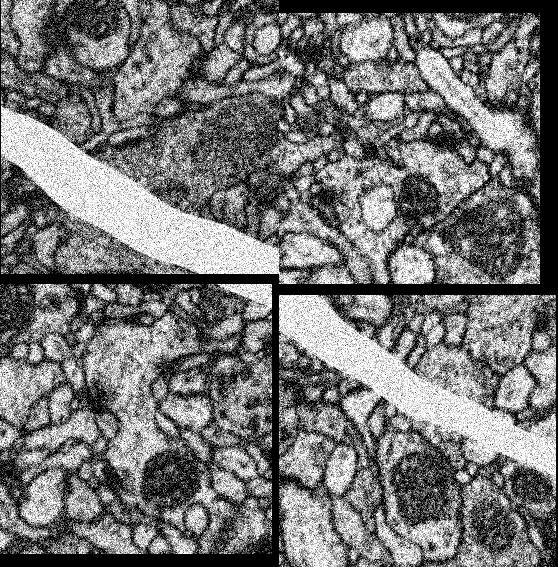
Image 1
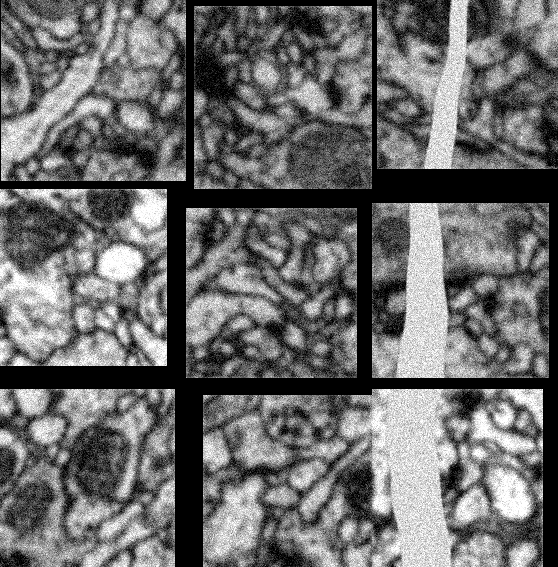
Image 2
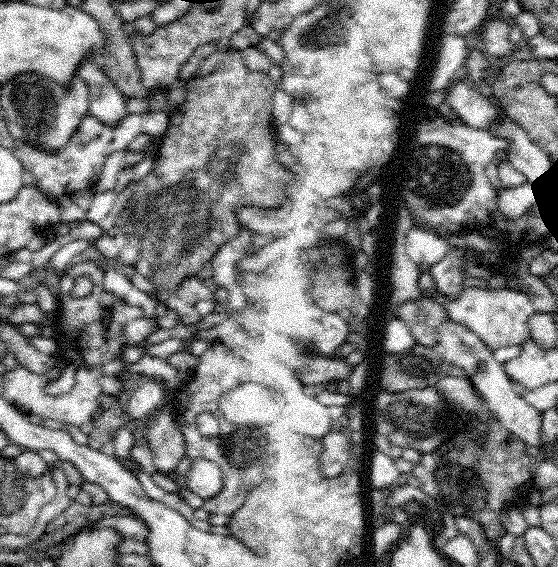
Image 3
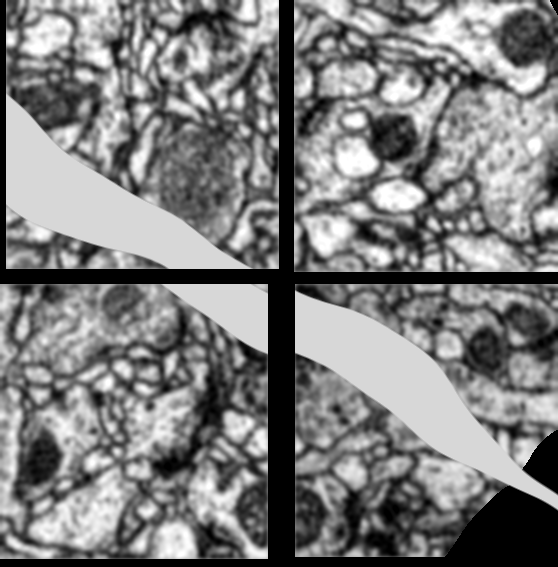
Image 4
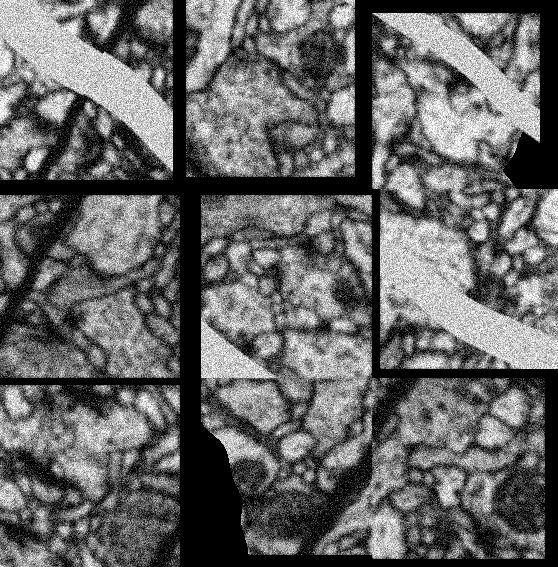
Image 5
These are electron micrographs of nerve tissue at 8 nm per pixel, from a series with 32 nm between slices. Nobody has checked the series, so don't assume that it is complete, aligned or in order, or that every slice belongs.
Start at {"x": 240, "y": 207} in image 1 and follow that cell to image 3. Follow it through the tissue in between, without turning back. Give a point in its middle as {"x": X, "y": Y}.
{"x": 265, "y": 221}

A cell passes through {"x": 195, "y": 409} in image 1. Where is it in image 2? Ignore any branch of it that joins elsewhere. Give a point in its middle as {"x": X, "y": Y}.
{"x": 354, "y": 424}

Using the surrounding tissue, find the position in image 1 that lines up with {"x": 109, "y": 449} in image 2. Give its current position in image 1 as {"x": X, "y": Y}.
{"x": 414, "y": 470}

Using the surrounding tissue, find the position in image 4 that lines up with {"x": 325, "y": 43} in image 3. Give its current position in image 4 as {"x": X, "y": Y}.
{"x": 53, "y": 444}

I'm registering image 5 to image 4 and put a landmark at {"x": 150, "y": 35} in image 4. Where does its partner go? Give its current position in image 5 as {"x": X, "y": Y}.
{"x": 138, "y": 394}

